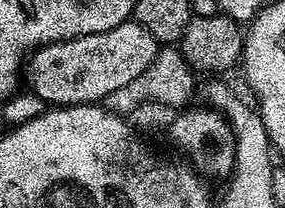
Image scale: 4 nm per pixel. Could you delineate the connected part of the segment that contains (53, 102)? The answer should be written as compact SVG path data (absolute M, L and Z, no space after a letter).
M129 19L118 27L110 27L110 31L41 45L27 58L26 85L41 101L52 107L100 103L114 91L134 83L134 79L141 77L154 63L157 52L158 42L154 39L154 35L150 35L150 31L146 31L146 27L139 25L136 20Z

